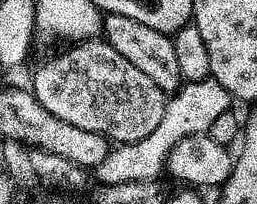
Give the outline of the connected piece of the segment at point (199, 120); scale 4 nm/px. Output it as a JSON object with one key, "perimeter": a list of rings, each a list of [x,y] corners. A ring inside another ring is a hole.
{"perimeter":[[[212,77],[186,82],[180,94],[167,103],[166,113],[162,119],[156,120],[154,127],[157,128],[146,139],[141,139],[138,143],[125,143],[122,147],[114,146],[110,150],[108,157],[96,168],[95,175],[100,180],[99,183],[114,187],[160,180],[160,175],[166,174],[166,163],[175,147],[184,138],[210,134],[212,127],[228,113],[229,106],[234,106],[234,103],[235,100],[227,89]]]}

